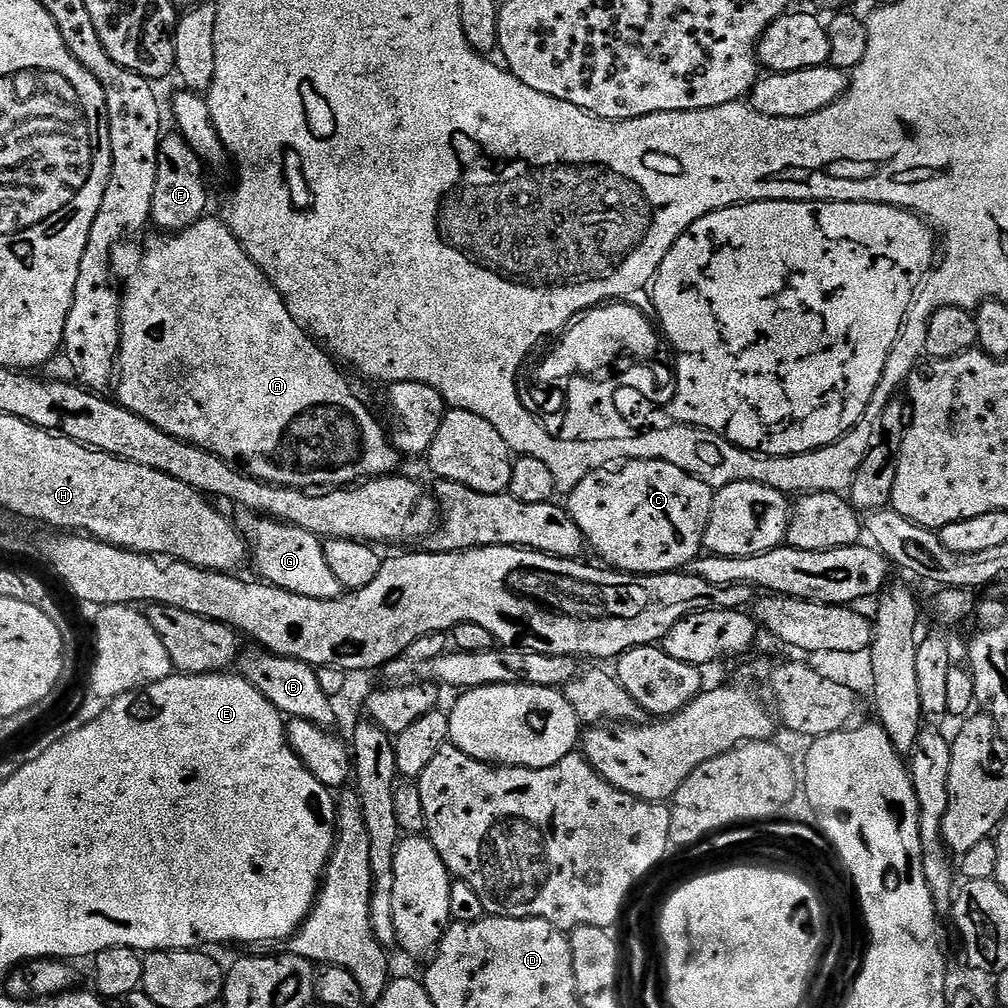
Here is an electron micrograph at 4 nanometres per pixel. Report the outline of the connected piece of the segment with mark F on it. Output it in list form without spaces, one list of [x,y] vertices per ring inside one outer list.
[[[179,134],[165,135],[161,139],[160,149],[158,150],[158,182],[155,186],[151,218],[151,223],[160,227],[157,229],[168,234],[175,234],[189,228],[191,224],[196,224],[199,220],[205,219],[207,212],[204,211],[208,208],[208,184],[204,181],[204,171],[206,171],[204,161],[198,158],[198,154],[194,154],[194,150],[185,142],[183,136]]]

